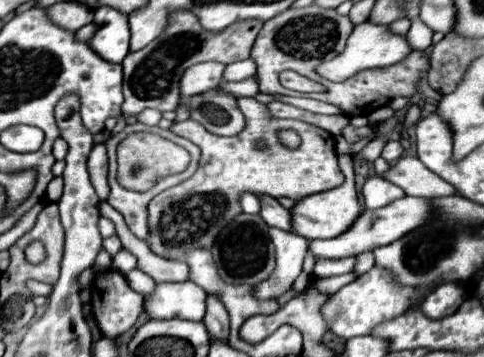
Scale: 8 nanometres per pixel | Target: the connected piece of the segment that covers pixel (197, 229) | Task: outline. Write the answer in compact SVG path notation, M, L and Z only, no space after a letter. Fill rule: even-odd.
M241 97L239 99L239 109L241 113L245 115L245 129L235 135L235 137L217 137L217 135L211 135L203 125L187 119L187 121L181 121L181 123L173 123L171 131L193 141L195 145L201 147L201 161L199 161L199 167L197 171L193 173L191 179L159 193L151 203L149 203L149 247L161 255L161 257L167 257L167 259L183 259L185 257L185 251L187 249L193 249L193 247L209 247L215 237L219 235L219 231L231 221L235 219L239 213L241 213L241 207L239 207L239 195L243 191L251 191L251 193L265 193L265 195L271 195L275 199L279 197L291 197L295 201L307 197L307 195L313 195L313 193L321 193L321 191L329 191L333 187L339 187L343 185L343 173L337 165L337 151L335 151L335 139L333 135L329 135L327 131L319 129L319 127L313 127L309 123L303 123L303 121L295 121L295 119L269 119L269 113L267 113L267 107L253 101L253 99L247 99L247 97ZM281 129L293 129L297 131L297 135L301 137L301 145L291 151L289 147L283 147L279 143L279 137L275 135L275 131L281 131ZM257 139L263 139L265 141L265 149L263 151L257 151L255 149L255 141Z

